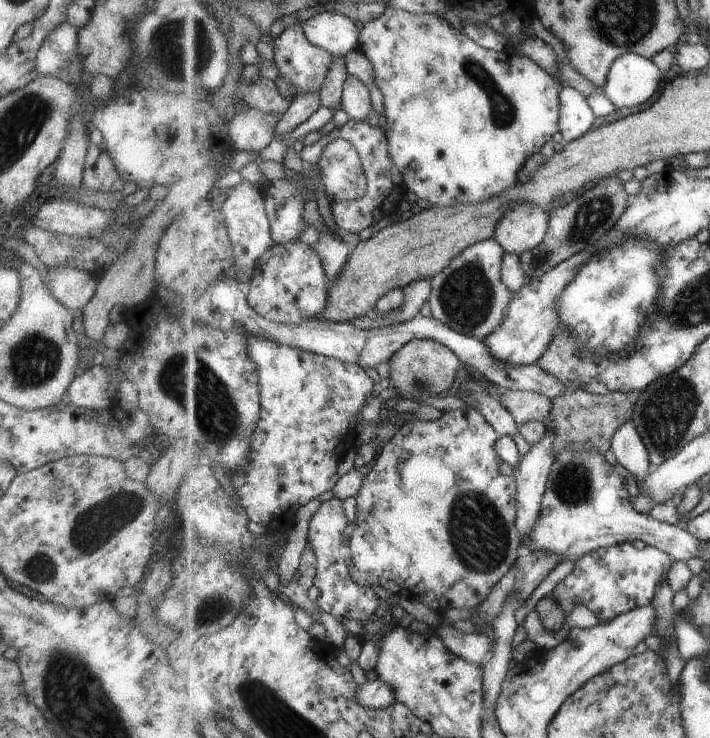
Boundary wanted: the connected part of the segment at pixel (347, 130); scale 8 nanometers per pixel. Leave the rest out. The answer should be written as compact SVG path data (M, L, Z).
M349 119L345 125L333 129L328 135L323 135L317 142L304 147L299 153L304 165L304 171L306 171L308 166L317 166L314 164L319 164L323 152L335 140L347 140L357 148L361 164L363 164L363 170L365 170L365 176L367 176L367 190L365 194L361 198L351 201L329 200L331 216L333 216L335 224L347 232L359 234L365 228L373 226L375 222L398 214L405 207L403 205L403 196L405 196L405 190L409 189L405 188L406 183L404 182L403 174L401 174L401 170L388 154L388 136L385 132L385 129L381 130L381 128L371 126L369 122L357 122L357 120Z

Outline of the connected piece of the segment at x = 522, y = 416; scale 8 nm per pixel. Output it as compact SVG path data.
M507 389L501 402L520 426L527 422L545 421L553 408L553 399L549 396L525 390Z

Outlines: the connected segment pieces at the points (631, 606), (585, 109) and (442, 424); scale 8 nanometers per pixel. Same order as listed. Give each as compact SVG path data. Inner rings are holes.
M621 542L582 557L572 572L556 585L552 595L563 606L565 616L569 616L573 605L579 605L580 602L603 624L609 624L624 613L651 604L659 586L668 578L673 564L674 558L659 548L646 545L642 550L637 550L631 542Z
M568 86L562 90L560 102L560 133L563 142L572 142L589 133L596 117L587 98L579 90Z
M474 407L459 408L443 412L438 420L424 422L406 421L395 435L382 448L371 472L365 476L363 488L356 495L356 525L354 533L347 544L350 550L351 576L361 586L369 586L378 591L391 592L410 601L423 602L440 614L448 608L471 608L480 606L493 592L493 588L501 582L518 562L521 556L521 534L517 530L518 520L518 488L513 475L503 475L499 466L503 463L497 454L496 445L500 435L488 422L488 419Z

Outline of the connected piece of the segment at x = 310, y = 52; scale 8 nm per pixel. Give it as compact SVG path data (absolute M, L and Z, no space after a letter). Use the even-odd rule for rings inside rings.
M297 23L285 29L273 43L274 63L279 71L278 78L285 78L295 86L295 94L311 94L323 88L327 74L335 62L335 56L328 51L312 44L304 32L303 26Z

